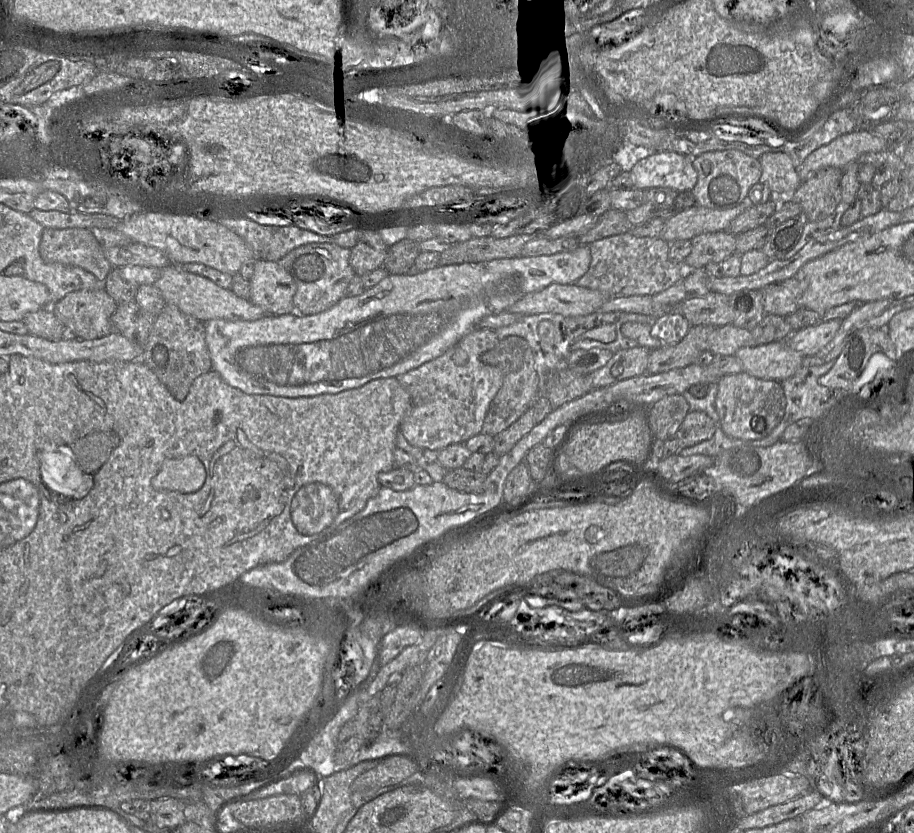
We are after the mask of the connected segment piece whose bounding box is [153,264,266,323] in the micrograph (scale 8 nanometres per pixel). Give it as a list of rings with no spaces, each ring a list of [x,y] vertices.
[[[179,265],[161,268],[161,276],[153,285],[167,304],[175,305],[181,312],[204,323],[213,319],[254,321],[266,315],[260,306],[249,299],[237,296],[231,289],[222,288],[204,276],[187,272]]]

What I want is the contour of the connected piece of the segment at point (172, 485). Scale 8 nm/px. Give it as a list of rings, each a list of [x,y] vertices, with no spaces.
[[[194,455],[166,460],[152,479],[155,490],[171,490],[181,493],[198,491],[206,479],[203,463]]]

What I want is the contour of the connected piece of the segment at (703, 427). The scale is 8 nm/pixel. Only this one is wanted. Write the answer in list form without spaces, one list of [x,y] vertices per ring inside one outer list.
[[[689,411],[675,437],[679,442],[679,449],[683,449],[709,440],[714,433],[715,424],[706,413],[702,411]]]

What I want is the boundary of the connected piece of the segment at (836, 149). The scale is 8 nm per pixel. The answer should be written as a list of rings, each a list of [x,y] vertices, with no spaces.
[[[857,129],[843,134],[813,151],[800,166],[796,167],[800,184],[808,179],[811,172],[826,167],[842,169],[848,163],[858,161],[865,153],[881,152],[886,149],[886,139],[871,133],[869,129]]]

